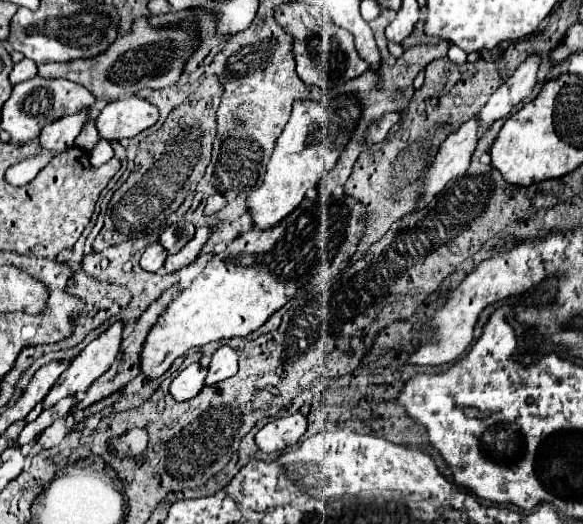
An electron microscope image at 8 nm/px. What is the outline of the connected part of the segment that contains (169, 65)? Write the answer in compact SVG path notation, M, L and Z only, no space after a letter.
M139 18L133 24L133 32L119 36L115 44L109 46L103 54L89 60L73 60L69 64L51 62L37 66L37 74L41 78L67 78L75 84L87 86L95 98L109 96L111 100L117 100L123 96L135 96L147 90L159 90L177 84L183 64L197 44L197 36L187 32L185 26L153 28L145 18Z

